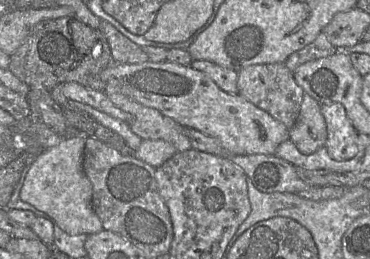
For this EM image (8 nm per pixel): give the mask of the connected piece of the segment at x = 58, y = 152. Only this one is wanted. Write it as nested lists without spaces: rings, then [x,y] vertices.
[[[70,133],[38,156],[29,168],[20,192],[22,201],[50,215],[70,235],[91,235],[104,230],[92,205],[92,183],[83,169],[86,137]]]

